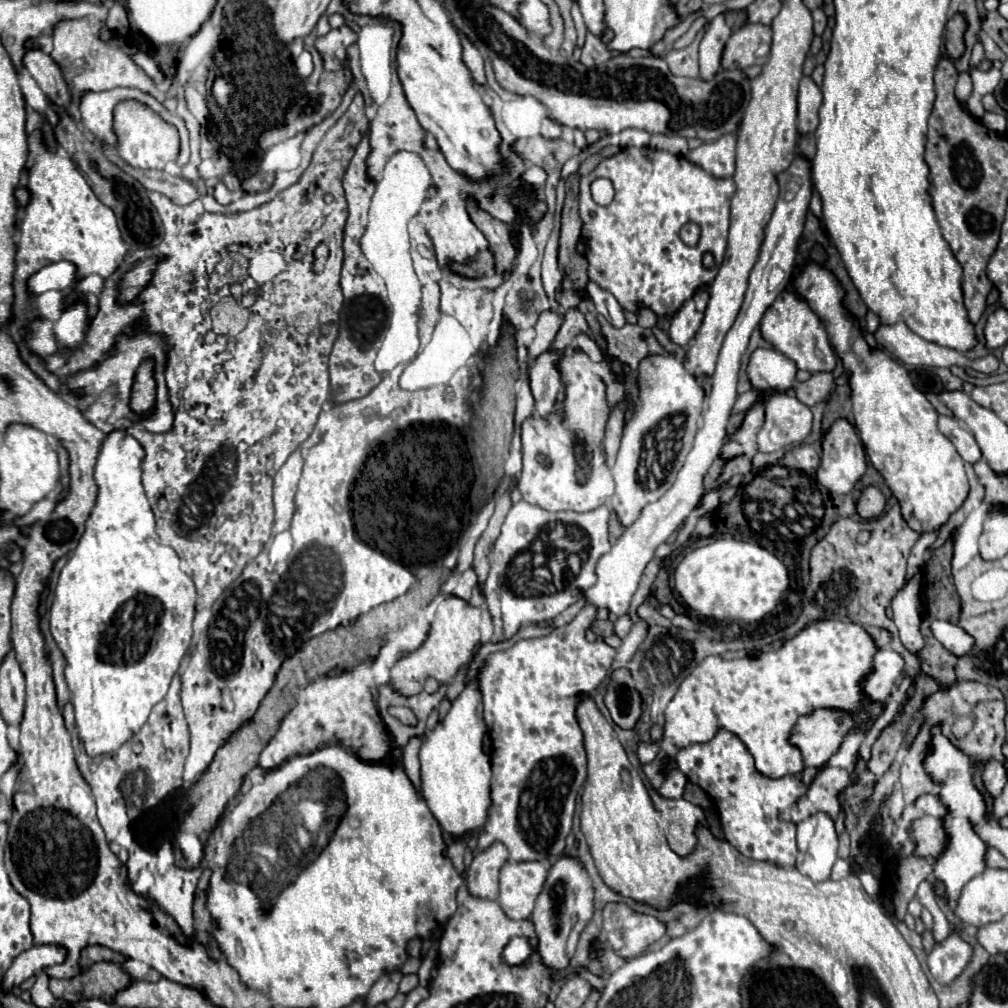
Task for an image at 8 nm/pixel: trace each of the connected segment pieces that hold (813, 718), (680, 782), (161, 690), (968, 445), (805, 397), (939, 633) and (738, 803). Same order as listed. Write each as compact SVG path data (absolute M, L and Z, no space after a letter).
M814 710L798 718L790 742L802 750L806 766L822 766L838 752L842 736L854 728L850 714L840 710Z
M672 774L668 776L668 780L664 782L664 786L658 790L664 798L682 798L684 794L684 786L686 786L686 778L682 774Z
M126 430L106 436L94 470L98 500L76 550L60 572L49 610L50 632L66 660L64 674L76 712L76 730L90 758L116 752L146 724L150 708L166 696L192 644L196 588L192 578L182 572L176 552L160 544L154 534L154 514L140 482L142 458L140 442Z
M938 416L938 428L940 432L956 446L958 454L964 462L978 462L982 458L982 452L974 440L974 436L952 416Z
M816 372L810 376L810 380L796 384L796 398L806 406L814 406L830 394L832 384L834 384L832 372Z
M934 620L930 630L936 636L936 640L958 658L972 652L972 644L976 644L976 640L972 640L972 636L964 632L964 628L946 620Z
M720 730L706 744L692 744L692 746L684 748L676 756L676 762L678 762L678 768L686 774L686 778L690 782L702 786L708 796L712 796L714 800L728 800L728 806L718 806L722 832L724 832L726 840L740 854L744 854L752 860L774 860L786 868L794 866L794 862L796 862L796 826L792 822L784 822L780 818L780 814L796 802L796 796L802 796L808 790L802 784L800 776L784 776L780 780L770 780L770 778L758 774L754 768L754 760L750 756L750 752L746 750L746 746L734 734L730 734L726 730Z

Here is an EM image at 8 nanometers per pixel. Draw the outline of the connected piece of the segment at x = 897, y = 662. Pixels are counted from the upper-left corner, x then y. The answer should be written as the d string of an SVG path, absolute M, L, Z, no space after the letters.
M880 648L874 656L874 672L864 678L864 694L870 700L886 702L890 696L894 682L904 672L904 660L892 648Z

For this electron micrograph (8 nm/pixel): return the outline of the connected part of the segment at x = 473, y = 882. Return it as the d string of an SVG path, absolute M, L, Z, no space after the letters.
M494 842L488 850L476 854L468 868L468 878L466 878L468 892L476 898L496 900L498 874L500 874L500 868L506 864L506 860L508 860L508 850L500 842Z

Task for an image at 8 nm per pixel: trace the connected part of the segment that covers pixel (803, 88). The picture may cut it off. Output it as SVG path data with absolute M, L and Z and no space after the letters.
M804 76L800 80L800 92L798 92L798 132L800 134L808 134L816 130L820 104L822 104L820 88L814 84L810 76Z

